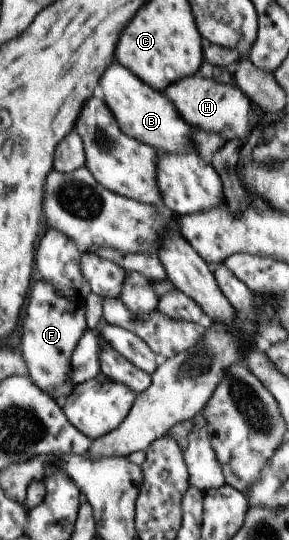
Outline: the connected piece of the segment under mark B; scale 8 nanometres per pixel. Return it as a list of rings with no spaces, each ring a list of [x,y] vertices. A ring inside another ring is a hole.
[[[115,59],[111,60],[107,69],[103,71],[98,84],[103,92],[102,100],[111,111],[117,127],[120,127],[125,135],[163,153],[193,150],[194,129],[181,119],[171,101],[167,101],[162,92],[151,89]]]

